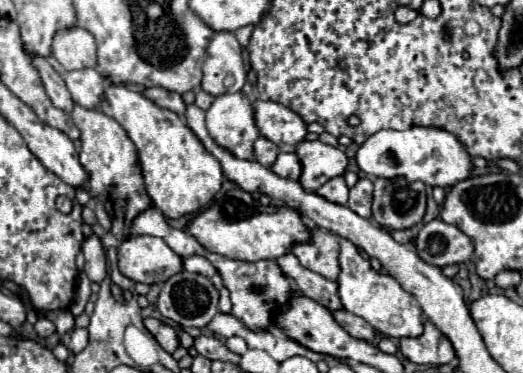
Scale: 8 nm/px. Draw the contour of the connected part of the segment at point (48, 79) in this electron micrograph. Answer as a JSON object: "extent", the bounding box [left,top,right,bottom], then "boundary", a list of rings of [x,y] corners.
{"extent":[30,55,74,111],"boundary":[[[30,55],[30,61],[32,61],[32,67],[40,73],[40,79],[46,87],[46,93],[50,97],[50,101],[58,107],[58,109],[64,109],[64,111],[72,111],[74,107],[74,101],[66,89],[66,83],[62,79],[62,75],[58,75],[52,65],[44,59],[44,57],[36,57],[36,55]]]}

